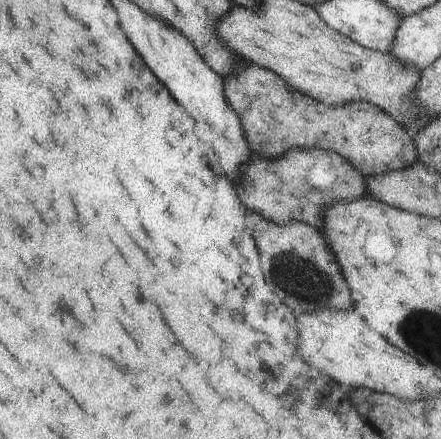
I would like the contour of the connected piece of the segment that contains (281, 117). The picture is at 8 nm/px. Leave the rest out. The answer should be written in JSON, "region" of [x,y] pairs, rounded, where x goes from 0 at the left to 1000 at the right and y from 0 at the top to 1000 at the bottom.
{"region":[[[571,146],[544,148],[522,173],[508,178],[508,216],[524,246],[544,264],[549,298],[562,319],[567,342],[590,346],[590,355],[624,364],[653,337],[730,339],[776,355],[828,405],[844,399],[912,385],[934,374],[946,355],[927,294],[902,282],[882,260],[830,232],[785,232],[785,237],[739,239],[726,230],[685,219],[658,205],[621,164]]]}

